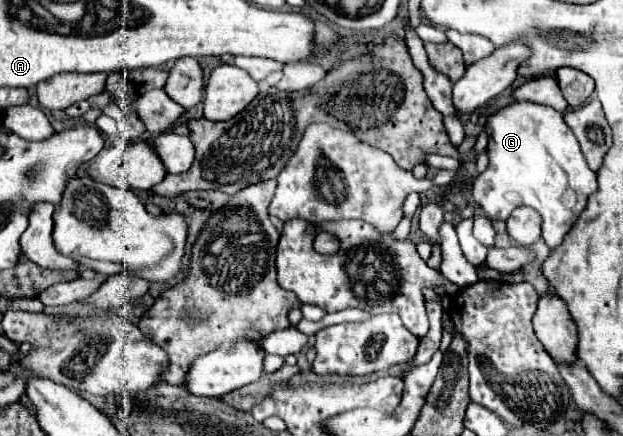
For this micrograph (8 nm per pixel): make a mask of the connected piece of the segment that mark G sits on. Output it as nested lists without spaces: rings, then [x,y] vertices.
[[[513,102],[503,108],[497,108],[493,114],[487,116],[485,132],[489,136],[487,154],[489,154],[489,166],[483,174],[477,176],[473,182],[471,194],[475,204],[491,218],[491,220],[507,220],[509,214],[517,206],[531,206],[535,208],[543,218],[543,240],[549,248],[557,248],[563,240],[563,236],[569,232],[573,222],[579,218],[587,204],[587,196],[597,190],[595,172],[587,166],[577,138],[571,132],[571,128],[565,124],[563,114],[557,112],[551,106],[535,104],[535,102]]]

